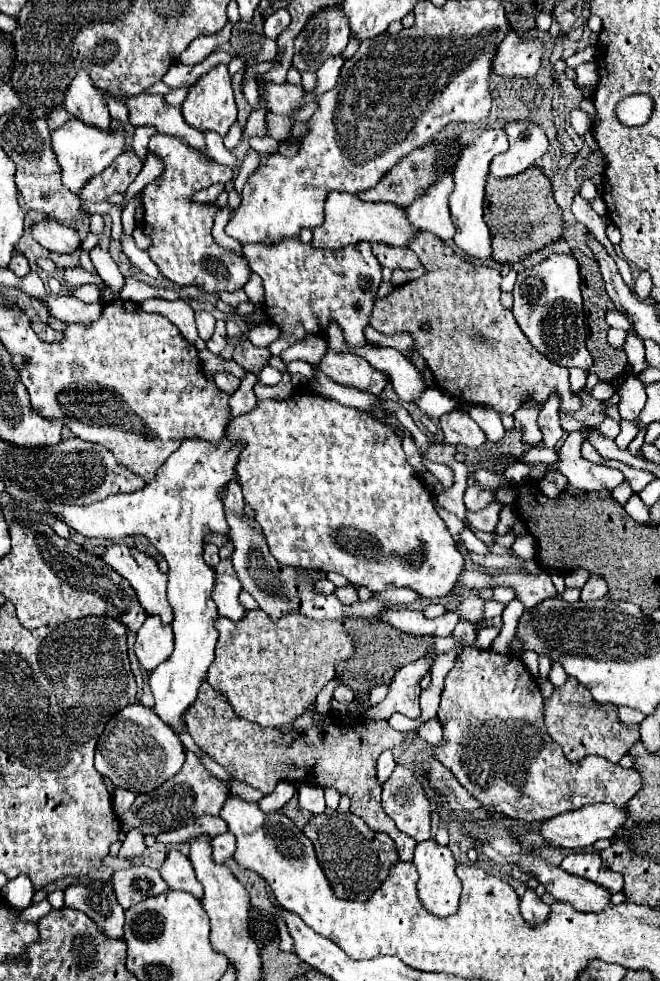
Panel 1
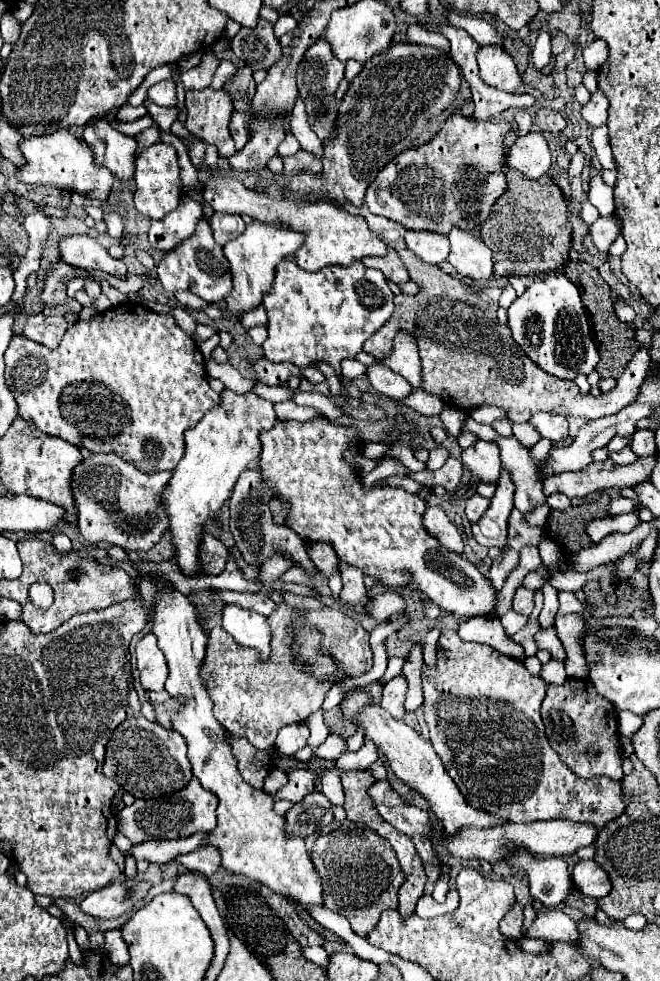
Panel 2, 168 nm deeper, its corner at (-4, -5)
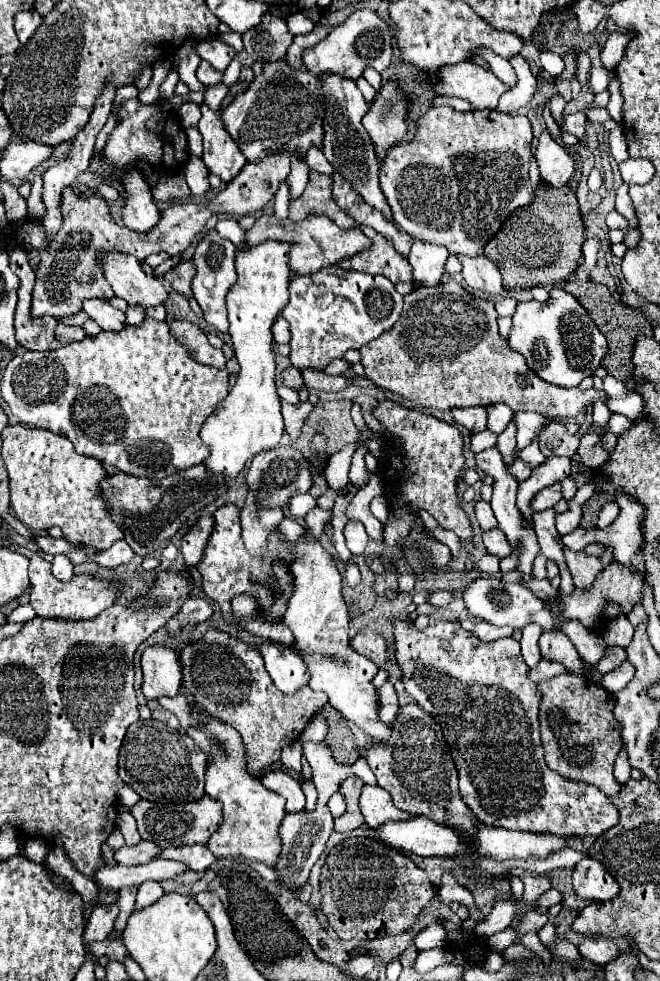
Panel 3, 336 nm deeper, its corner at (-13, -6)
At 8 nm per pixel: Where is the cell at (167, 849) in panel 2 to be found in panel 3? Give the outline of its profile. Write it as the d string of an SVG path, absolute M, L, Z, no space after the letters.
M142 841L136 847L122 847L122 849L118 849L114 853L114 859L120 865L140 865L140 863L146 863L146 861L156 859L160 851L162 849L158 849L156 845L150 845L148 841Z

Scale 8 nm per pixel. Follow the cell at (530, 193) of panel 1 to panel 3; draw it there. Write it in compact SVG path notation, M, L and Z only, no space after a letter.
M542 181L536 201L526 209L514 211L504 221L502 229L484 247L484 255L498 265L504 289L532 289L566 281L578 267L584 241L584 223L576 195L570 187L554 189Z

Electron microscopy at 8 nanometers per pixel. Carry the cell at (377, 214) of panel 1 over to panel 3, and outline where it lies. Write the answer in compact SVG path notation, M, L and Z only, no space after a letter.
M262 215L256 220L253 227L246 231L244 243L240 249L250 249L254 245L258 245L260 241L282 241L282 243L290 243L290 253L288 253L288 267L290 271L294 271L296 275L310 275L320 271L322 267L334 265L340 259L352 257L354 253L358 253L362 247L370 245L370 239L360 231L360 229L340 229L338 225L334 225L334 221L330 221L328 217L318 217L318 215L310 215L306 217L306 221L300 223L290 223L290 219L276 219L272 215Z

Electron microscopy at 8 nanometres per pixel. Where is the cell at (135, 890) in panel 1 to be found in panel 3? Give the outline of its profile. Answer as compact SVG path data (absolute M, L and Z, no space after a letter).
M104 905L104 907L96 907L90 915L90 921L86 925L86 931L82 935L82 943L88 949L90 943L94 941L102 941L110 935L112 927L114 927L114 919L118 915L118 907L116 905Z

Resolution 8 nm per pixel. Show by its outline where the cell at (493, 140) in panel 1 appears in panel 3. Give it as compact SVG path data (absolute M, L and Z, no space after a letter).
M484 255L458 257L458 259L462 263L462 277L468 287L472 287L474 291L492 295L492 297L498 297L504 293L502 275L490 259L486 259Z

